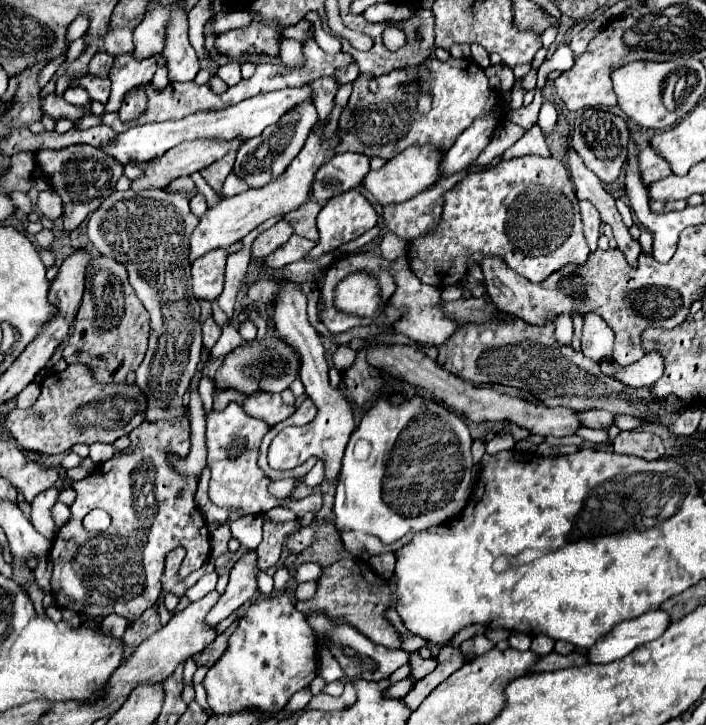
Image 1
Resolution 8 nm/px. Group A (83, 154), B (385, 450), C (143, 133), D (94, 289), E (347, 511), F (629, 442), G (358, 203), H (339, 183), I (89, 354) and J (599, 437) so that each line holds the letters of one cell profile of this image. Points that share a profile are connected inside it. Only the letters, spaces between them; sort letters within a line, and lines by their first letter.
A
B E
C
D I
F
G
H
J

